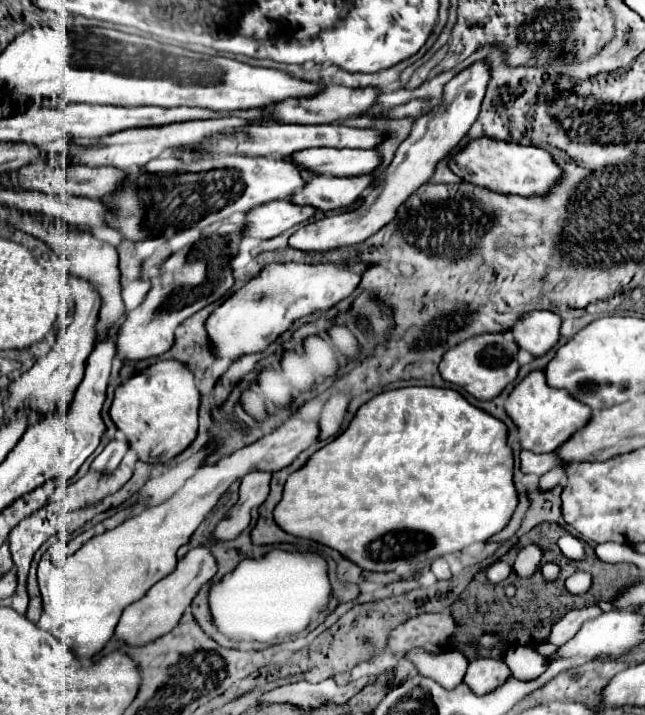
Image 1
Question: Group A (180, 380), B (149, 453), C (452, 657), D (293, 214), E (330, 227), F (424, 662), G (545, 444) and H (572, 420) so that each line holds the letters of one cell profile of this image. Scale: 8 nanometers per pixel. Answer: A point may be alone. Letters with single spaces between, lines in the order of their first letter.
A B
C F
D
E
G H

